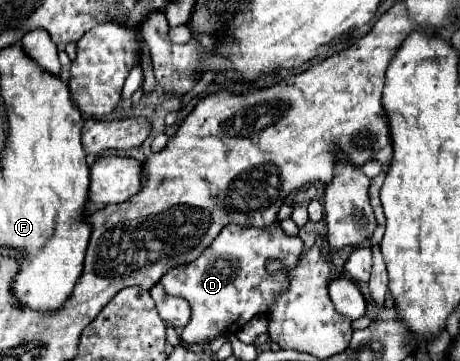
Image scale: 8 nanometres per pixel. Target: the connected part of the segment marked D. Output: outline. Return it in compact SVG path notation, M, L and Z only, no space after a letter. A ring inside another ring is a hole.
M273 223L269 227L263 229L255 229L255 227L241 227L241 225L227 225L217 239L213 241L213 245L209 249L203 251L203 255L199 259L195 259L191 265L181 265L171 269L159 283L163 285L163 289L169 295L175 297L183 297L185 301L189 301L191 305L191 321L187 323L187 327L183 329L183 343L187 345L209 345L213 343L219 335L223 335L225 331L229 333L239 331L249 319L253 319L255 315L267 313L271 309L271 305L277 301L279 293L287 291L289 285L289 275L287 271L295 269L295 265L299 263L299 257L303 255L303 241L299 237L289 237L283 233L279 223ZM269 261L277 261L281 263L287 271L277 271L277 273L269 273L267 271L267 263Z

